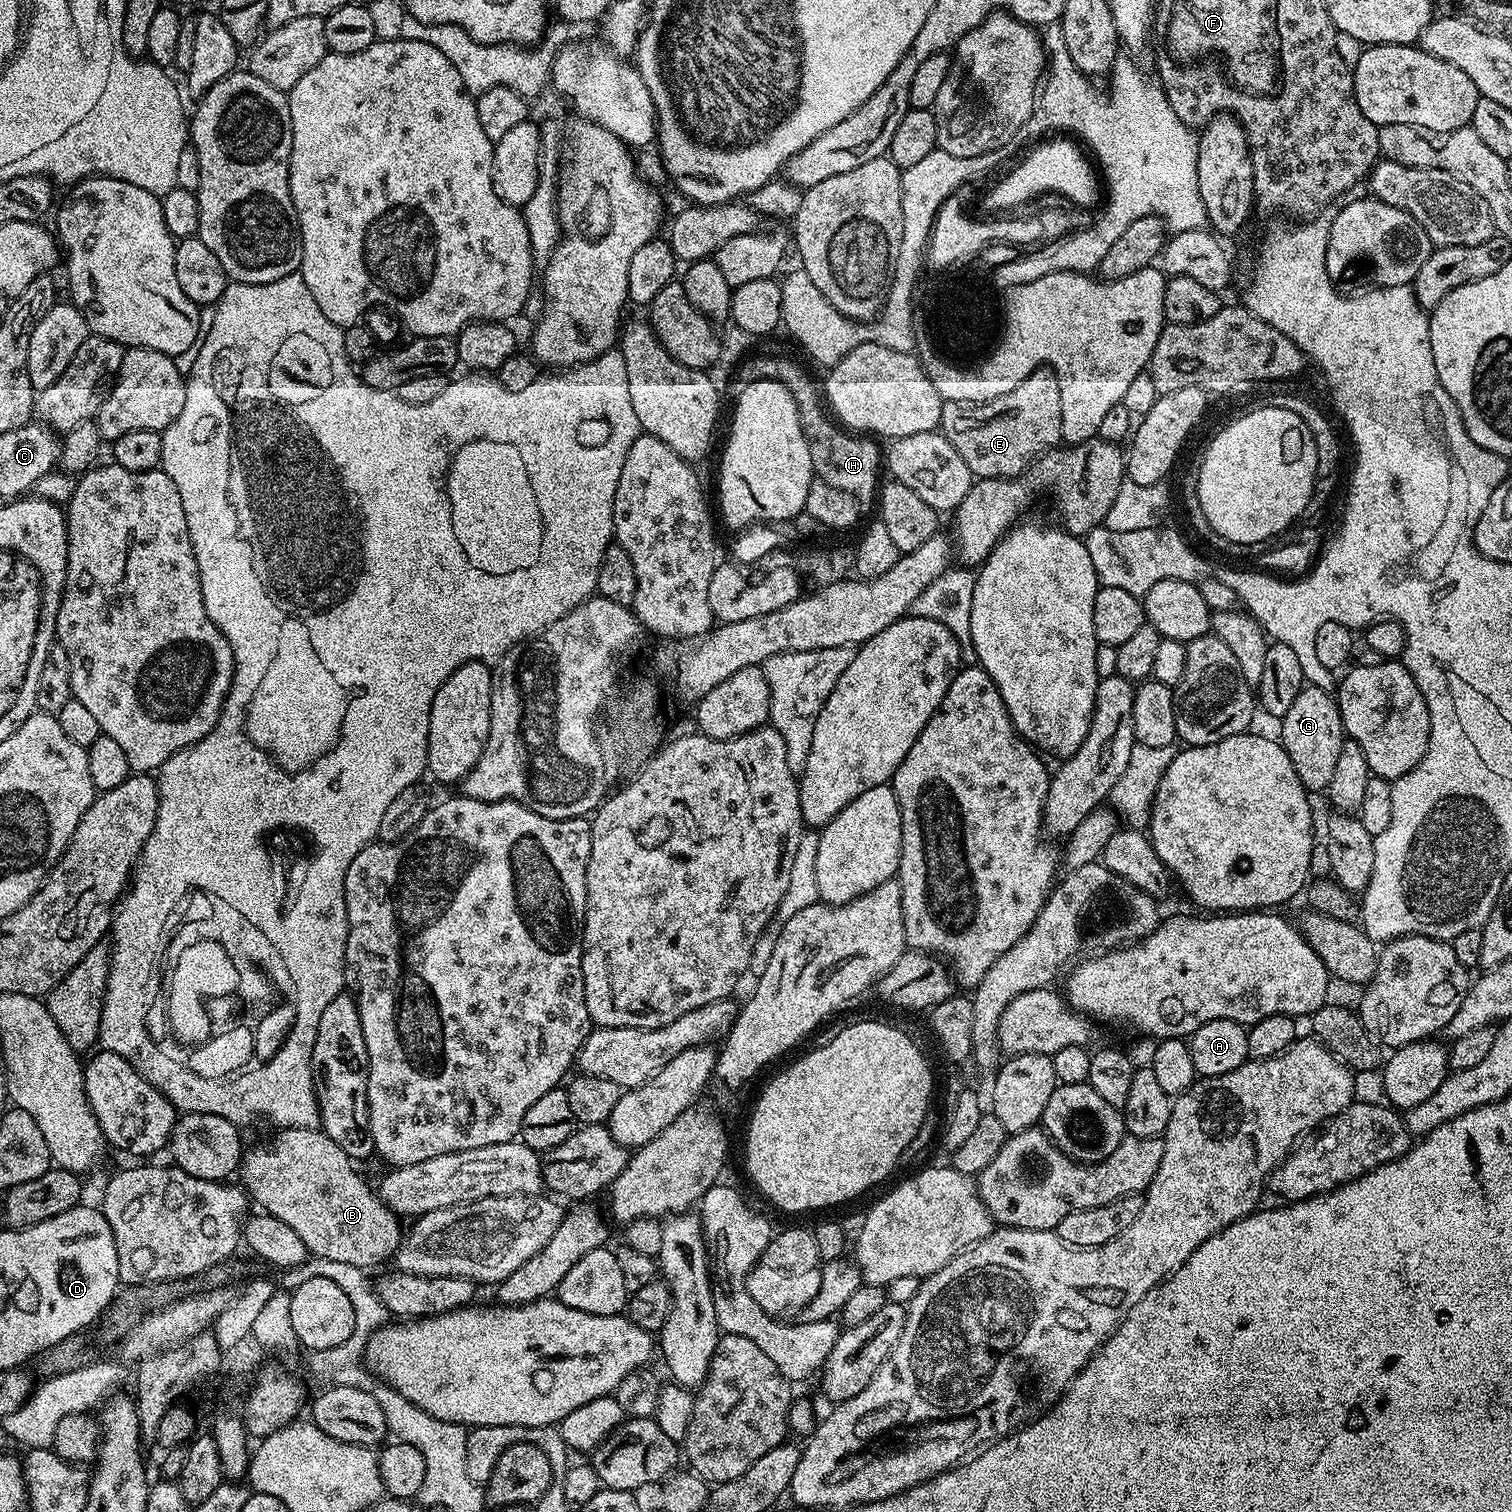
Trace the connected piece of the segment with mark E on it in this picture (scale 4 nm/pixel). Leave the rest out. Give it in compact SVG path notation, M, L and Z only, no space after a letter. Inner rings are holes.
M1045 366L1036 368L1010 394L1002 394L990 402L967 404L944 401L940 428L954 450L962 454L962 462L981 480L1015 478L1041 454L1057 447L1064 436L1062 422L1062 390L1055 372Z

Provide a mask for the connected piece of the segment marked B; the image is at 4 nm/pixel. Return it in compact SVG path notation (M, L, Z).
M281 1128L278 1134L273 1138L269 1144L260 1144L257 1148L252 1148L243 1153L240 1166L238 1169L238 1176L241 1176L242 1187L245 1192L248 1193L249 1197L253 1201L256 1200L261 1204L263 1211L269 1216L278 1218L282 1222L286 1222L286 1226L290 1226L290 1230L294 1230L294 1234L298 1234L298 1238L302 1238L302 1242L309 1250L312 1256L318 1258L330 1258L333 1262L346 1262L350 1266L358 1266L365 1270L371 1270L375 1264L380 1264L384 1259L395 1257L396 1250L400 1246L402 1239L402 1224L401 1217L397 1216L396 1213L392 1212L387 1206L384 1205L383 1200L380 1199L377 1189L372 1188L363 1180L362 1177L356 1173L356 1168L352 1165L349 1149L338 1146L338 1142L334 1142L334 1138L327 1136L320 1128Z

